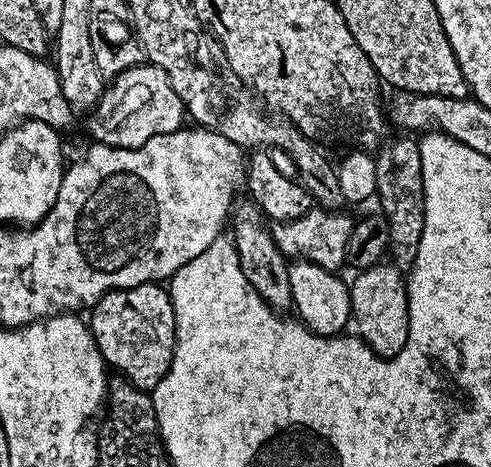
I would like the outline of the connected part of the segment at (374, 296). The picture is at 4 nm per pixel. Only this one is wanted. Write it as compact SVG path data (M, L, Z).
M388 261L375 267L365 267L356 280L351 280L352 316L359 338L367 343L374 354L383 359L393 359L408 340L408 316L410 314L410 291L401 268Z

